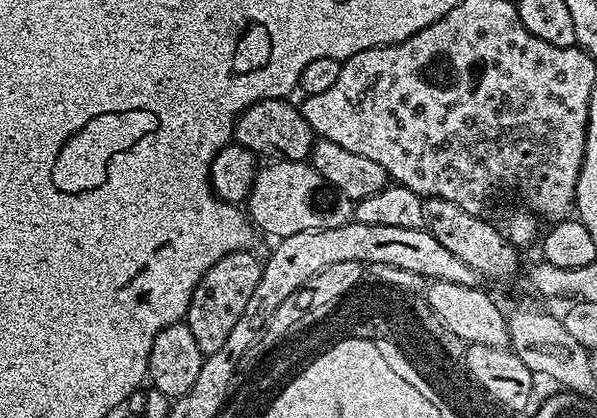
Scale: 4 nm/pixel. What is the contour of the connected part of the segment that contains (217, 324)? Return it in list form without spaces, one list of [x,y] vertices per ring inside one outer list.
[[[238,249],[234,253],[224,255],[196,283],[192,291],[192,299],[188,303],[188,311],[184,318],[184,323],[188,331],[192,331],[192,336],[196,339],[196,347],[200,347],[202,354],[217,351],[228,339],[228,334],[232,332],[232,327],[240,319],[244,312],[244,306],[248,303],[248,298],[252,296],[252,291],[256,291],[256,283],[260,283],[263,262],[257,261],[246,249]]]

